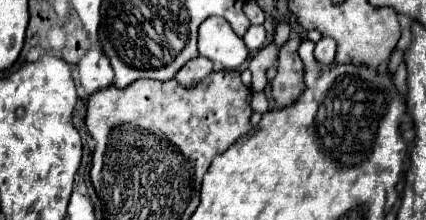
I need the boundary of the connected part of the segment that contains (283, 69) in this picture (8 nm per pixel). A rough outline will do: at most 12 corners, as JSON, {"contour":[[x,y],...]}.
{"contour":[[301,36],[279,50],[271,80],[279,106],[293,104],[303,92]]}

